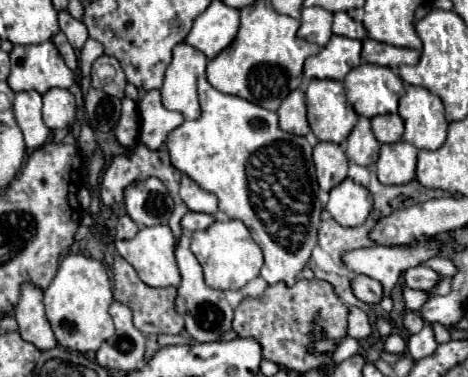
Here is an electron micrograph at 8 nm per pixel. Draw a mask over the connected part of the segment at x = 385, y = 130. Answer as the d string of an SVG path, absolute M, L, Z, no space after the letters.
M377 115L371 119L371 127L379 143L397 143L403 137L403 121L399 115Z

